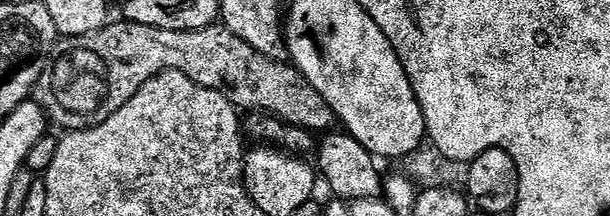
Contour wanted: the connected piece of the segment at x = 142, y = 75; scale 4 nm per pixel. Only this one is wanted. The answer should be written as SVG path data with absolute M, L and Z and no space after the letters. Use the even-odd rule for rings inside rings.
M119 19L119 22L109 23L100 33L90 33L89 35L81 35L80 37L64 37L56 40L55 45L51 48L51 56L47 58L47 65L43 69L43 74L35 84L35 92L33 99L41 108L47 112L48 118L52 122L55 121L60 125L60 130L74 131L76 129L92 129L94 125L105 123L105 119L109 119L109 115L113 115L117 111L121 111L121 107L125 107L125 103L129 103L129 99L133 99L133 95L137 95L137 91L141 87L145 87L145 83L149 79L156 77L158 73L180 73L189 79L193 79L193 83L197 83L201 87L209 87L213 91L217 91L221 95L225 95L225 99L229 99L232 105L240 110L263 108L264 114L279 118L286 125L296 125L299 129L306 129L315 135L323 135L328 132L336 124L335 112L329 107L329 103L325 103L325 98L321 96L321 91L317 91L317 87L313 87L313 83L309 83L309 79L305 79L305 75L301 75L294 65L287 61L274 61L265 55L261 55L261 51L253 51L253 47L249 47L249 43L245 43L245 39L237 39L237 35L233 35L233 31L224 29L222 24L216 23L205 27L204 29L194 29L193 31L165 31L161 27L145 27L141 23L133 23L126 19Z

